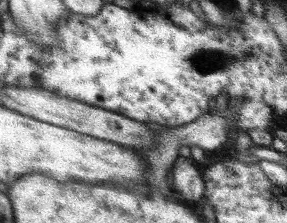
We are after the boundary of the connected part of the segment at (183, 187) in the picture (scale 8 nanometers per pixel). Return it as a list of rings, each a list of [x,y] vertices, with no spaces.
[[[180,158],[180,162],[176,162],[176,170],[171,170],[170,178],[174,182],[174,188],[184,194],[184,200],[188,202],[198,202],[200,205],[204,201],[204,182],[200,176],[200,170],[188,160],[188,158]]]

